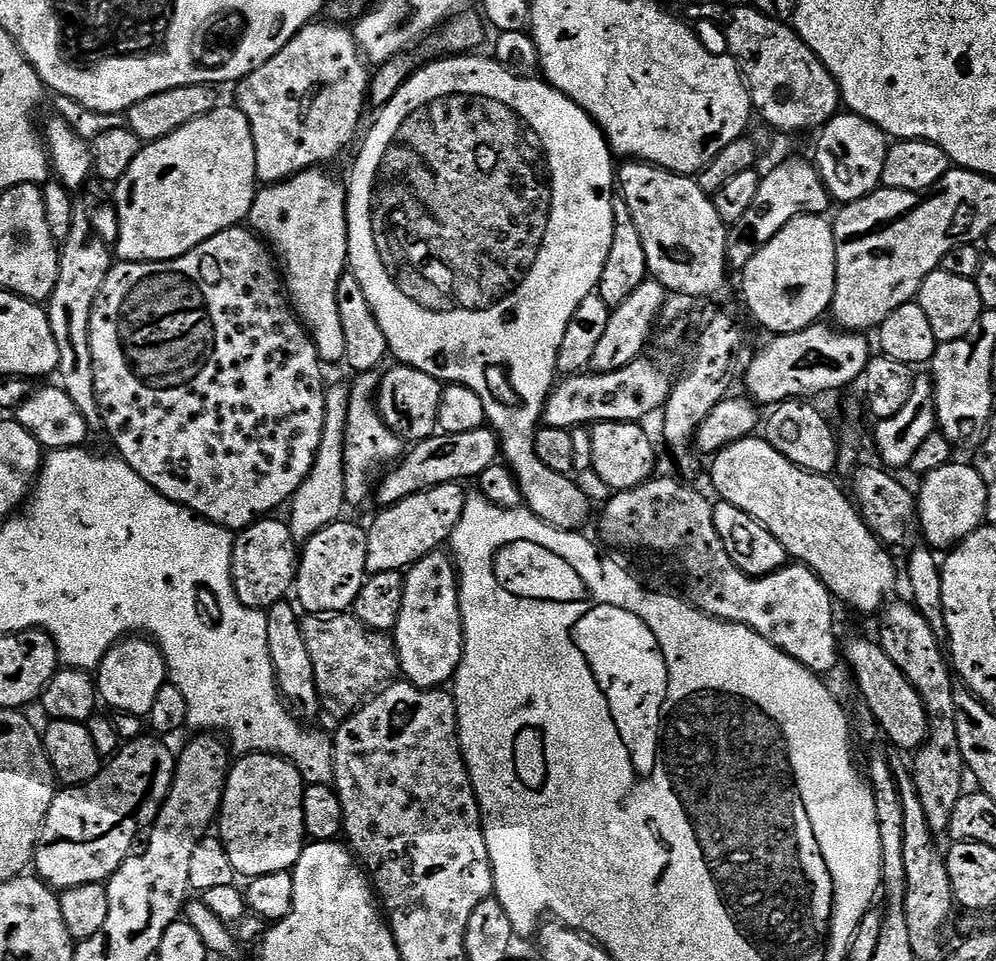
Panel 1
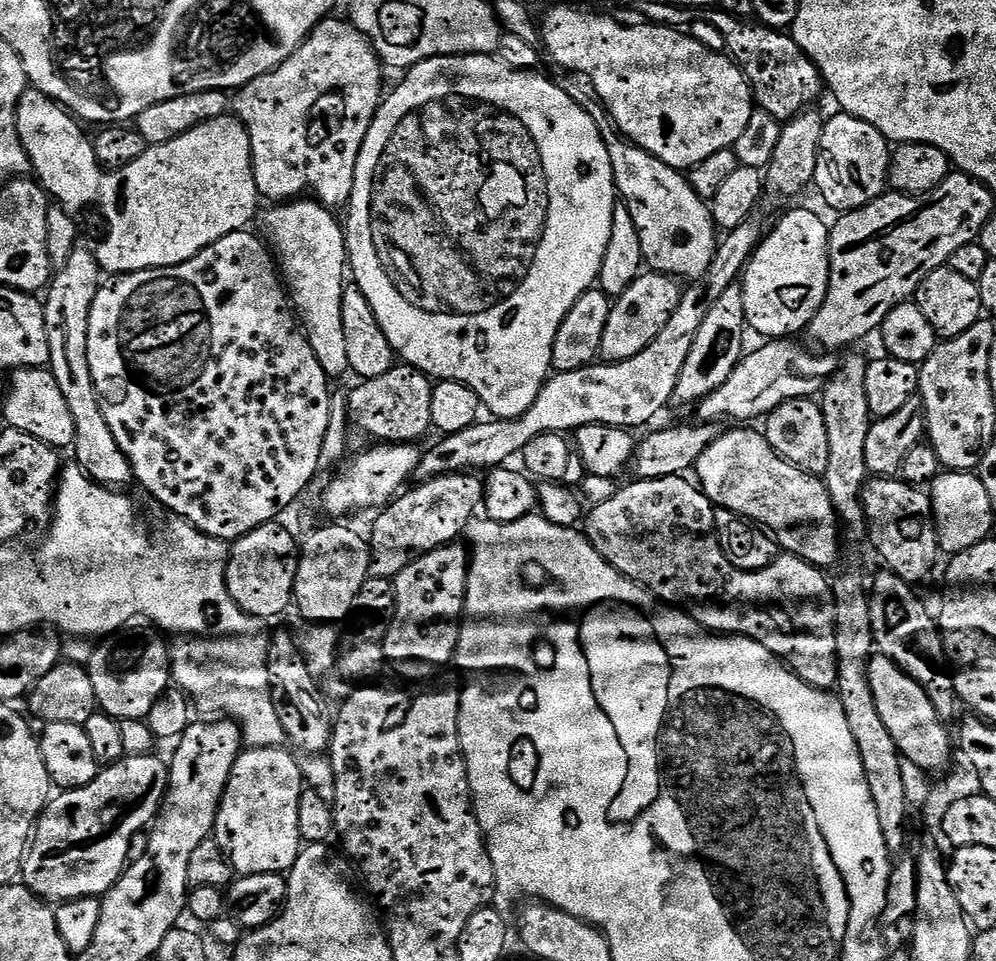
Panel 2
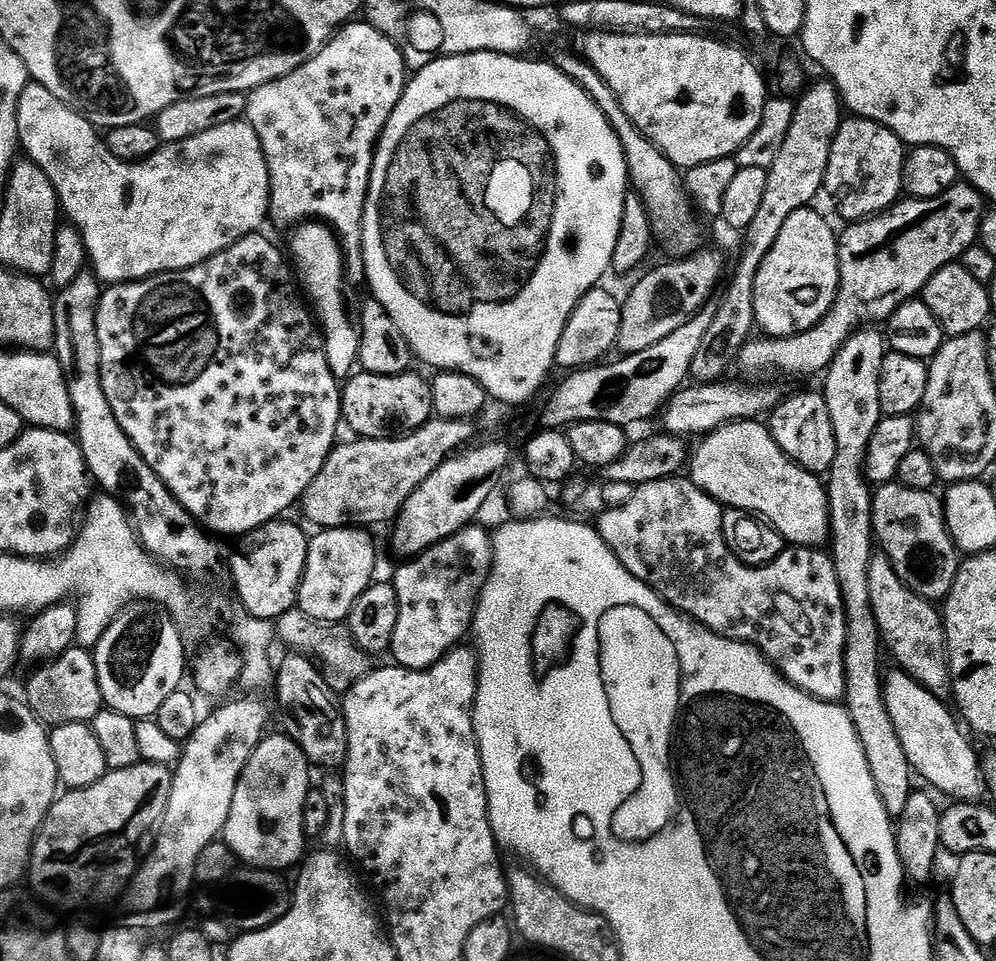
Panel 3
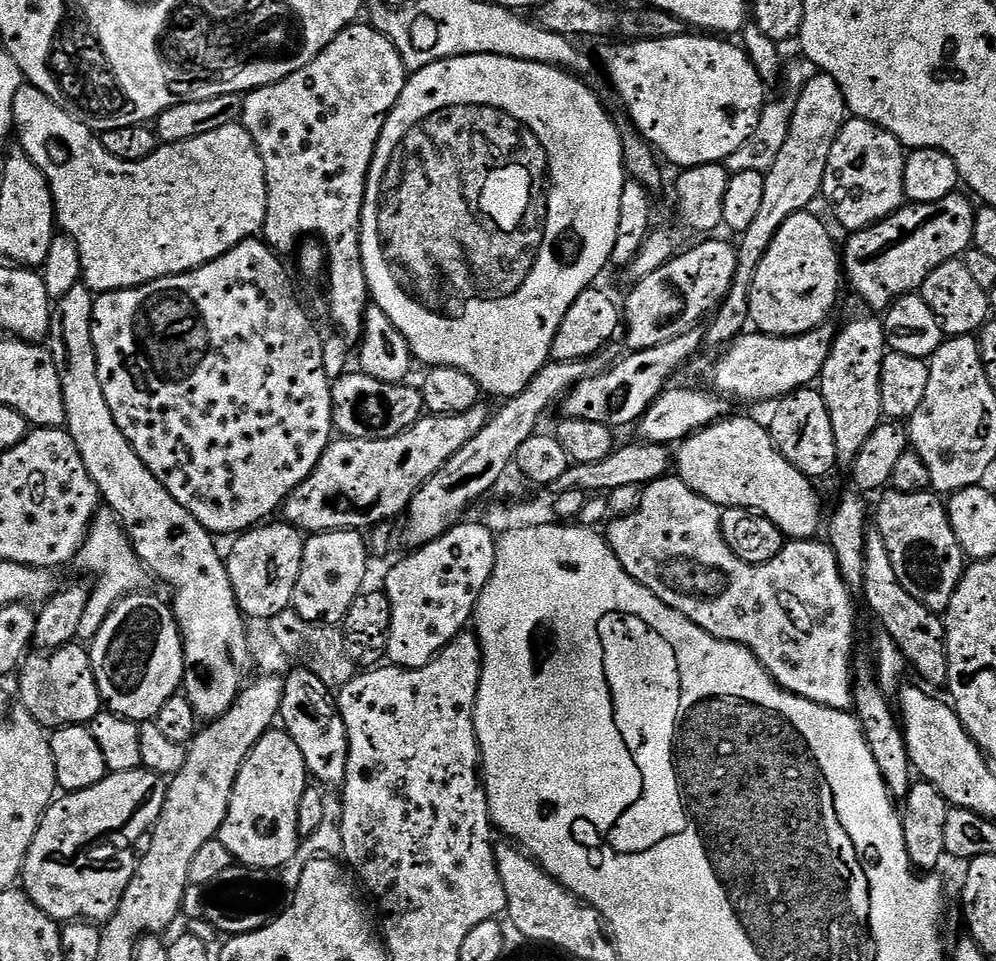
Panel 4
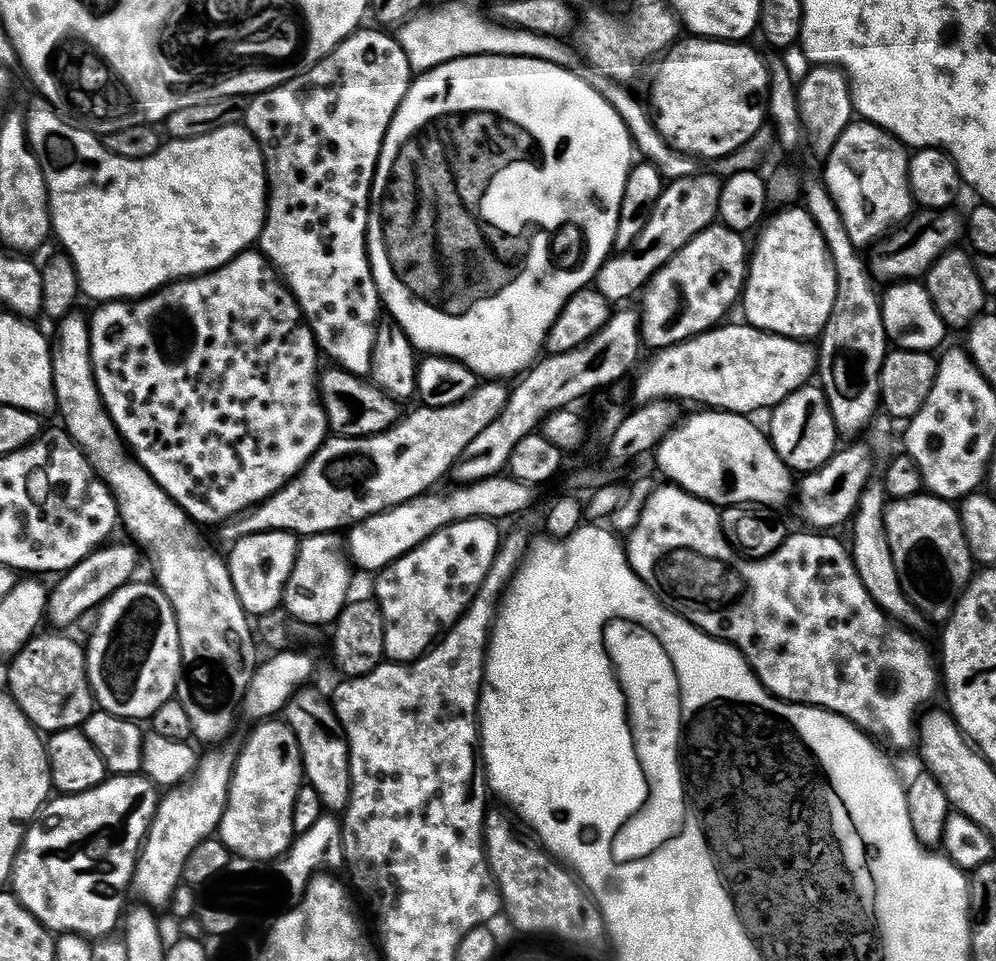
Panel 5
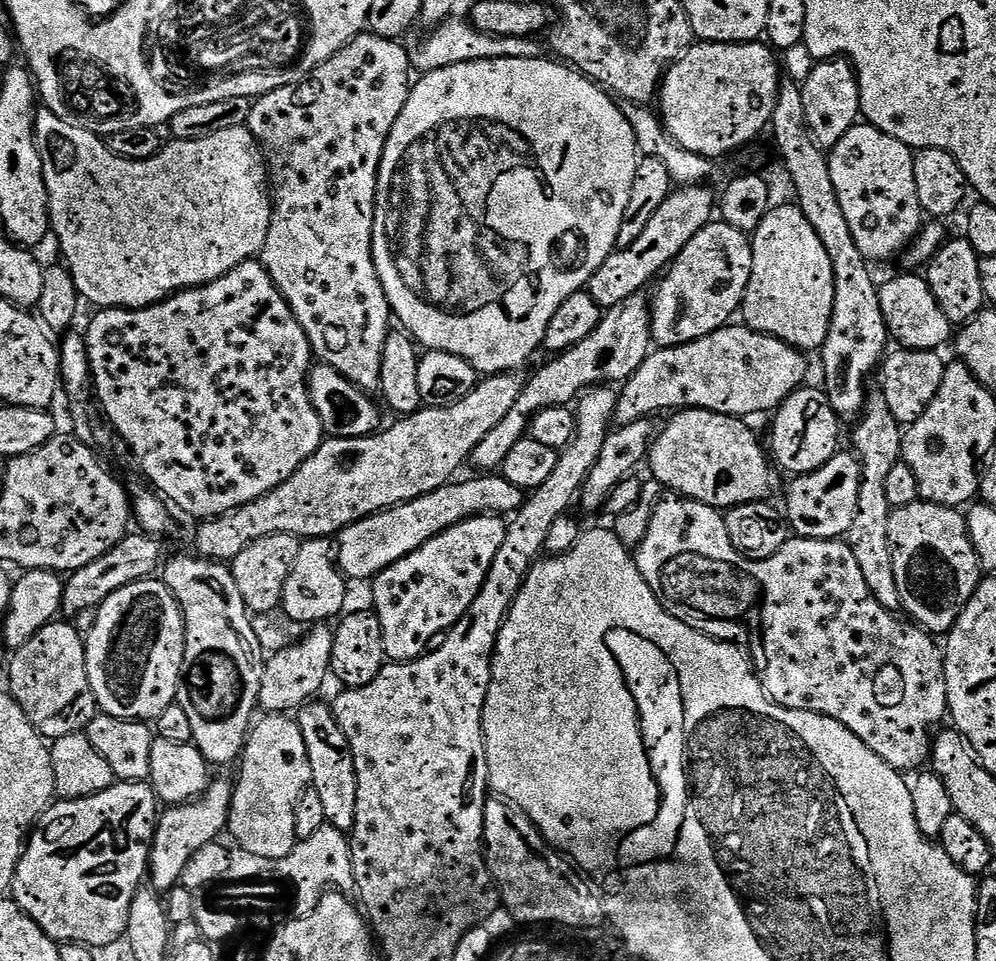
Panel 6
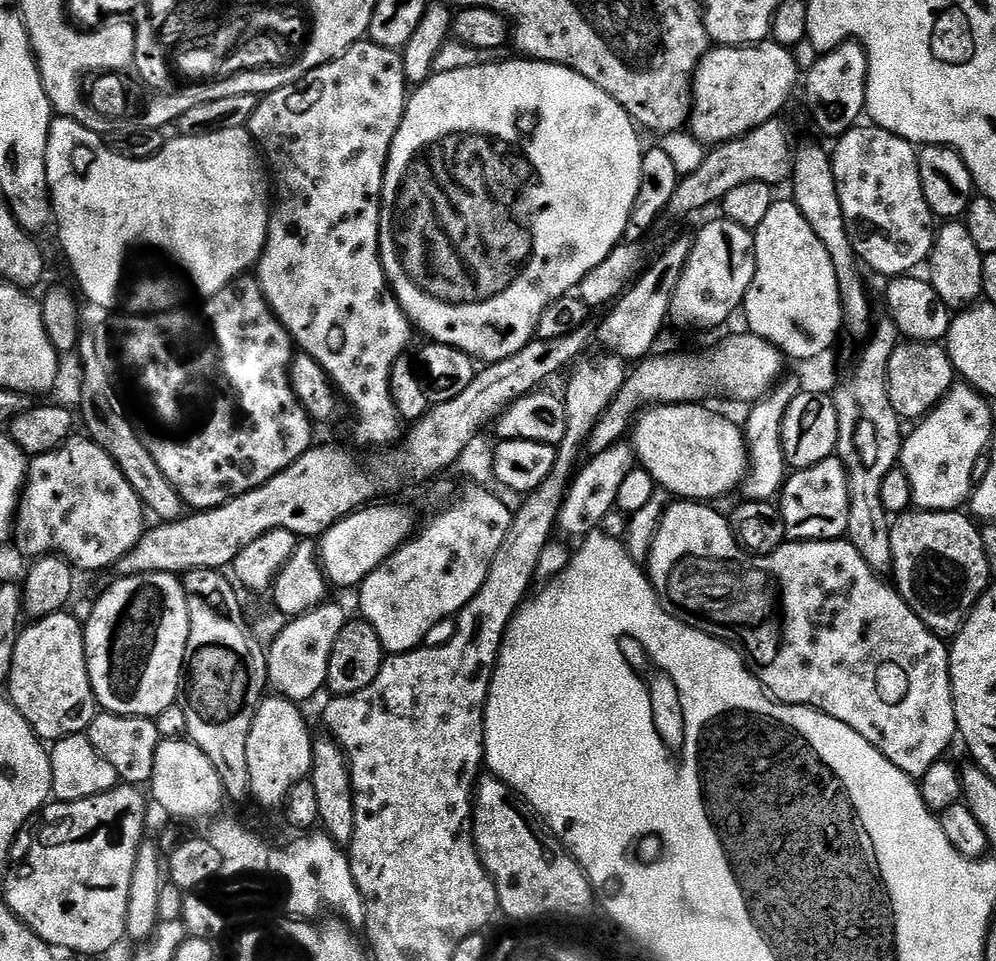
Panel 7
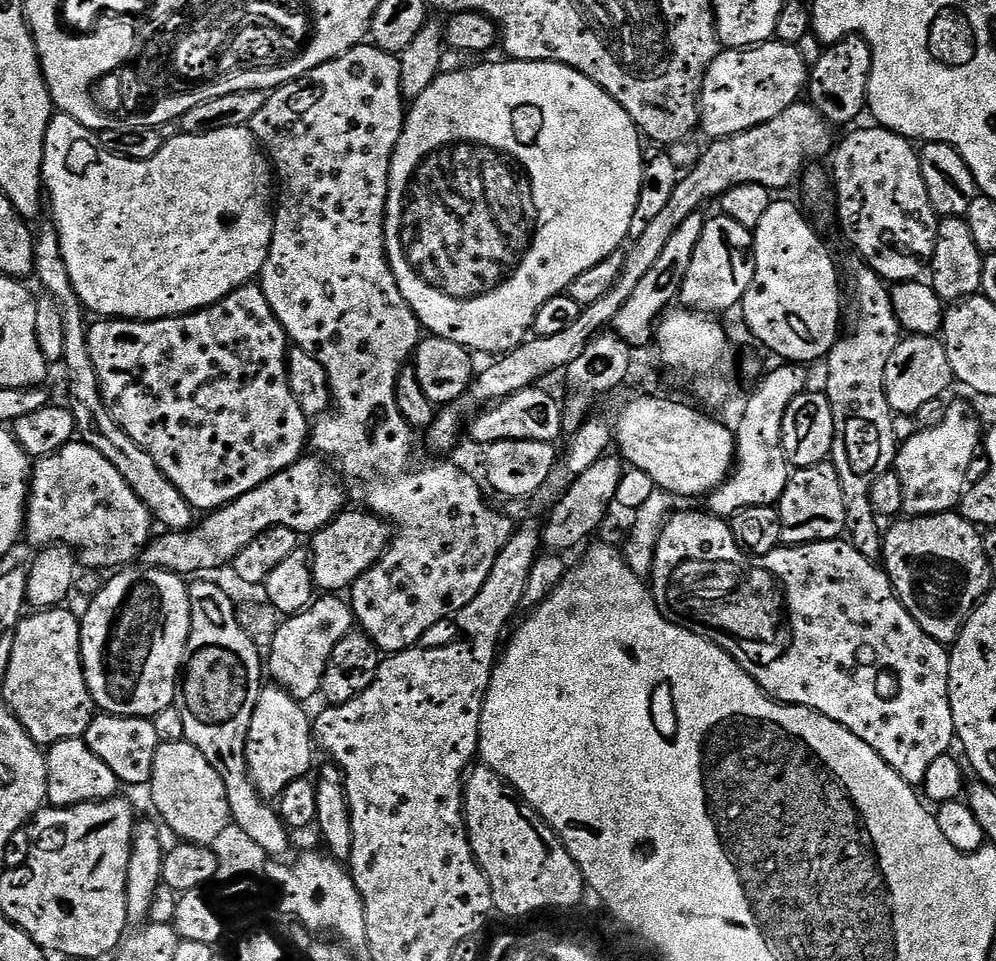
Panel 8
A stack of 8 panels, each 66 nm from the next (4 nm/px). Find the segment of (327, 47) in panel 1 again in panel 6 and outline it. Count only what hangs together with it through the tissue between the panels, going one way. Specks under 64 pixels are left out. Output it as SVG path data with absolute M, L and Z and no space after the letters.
M371 34L356 36L342 51L335 52L325 64L317 66L305 80L301 80L298 84L287 84L259 97L253 103L252 113L246 125L251 130L252 137L260 143L270 173L272 217L266 234L266 242L258 253L258 259L270 274L272 281L276 283L276 289L286 298L286 302L290 306L294 318L298 318L302 330L306 330L306 338L310 342L315 359L329 364L330 367L341 372L346 379L354 382L369 394L375 393L380 387L382 350L390 331L388 299L376 273L376 263L372 257L372 223L376 209L376 179L380 173L380 159L384 153L390 130L396 119L402 114L404 103L408 100L410 91L410 80L408 84L410 52L407 47L404 49L402 45L403 43L395 40L387 40Z

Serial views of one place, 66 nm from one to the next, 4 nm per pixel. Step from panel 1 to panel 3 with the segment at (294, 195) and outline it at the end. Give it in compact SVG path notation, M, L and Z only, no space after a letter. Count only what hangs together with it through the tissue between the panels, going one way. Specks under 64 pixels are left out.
M304 222L297 228L300 229L292 236L290 260L302 288L302 283L304 283L303 291L306 296L306 291L308 291L307 299L310 304L310 299L312 299L311 307L322 329L324 349L330 370L337 382L344 382L353 375L360 358L360 334L357 325L353 321L352 324L348 321L348 312L344 309L345 253L342 251L342 244L337 233L329 225L323 222Z

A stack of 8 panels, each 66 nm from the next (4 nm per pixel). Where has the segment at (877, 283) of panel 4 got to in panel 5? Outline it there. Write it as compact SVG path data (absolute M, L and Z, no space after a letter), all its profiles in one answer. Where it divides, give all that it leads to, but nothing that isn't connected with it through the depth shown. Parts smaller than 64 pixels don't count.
M920 210L907 224L895 229L887 238L879 241L866 256L869 272L877 281L887 282L915 281L927 277L932 265L939 256L953 251L961 243L966 232L963 219L955 216L952 210Z

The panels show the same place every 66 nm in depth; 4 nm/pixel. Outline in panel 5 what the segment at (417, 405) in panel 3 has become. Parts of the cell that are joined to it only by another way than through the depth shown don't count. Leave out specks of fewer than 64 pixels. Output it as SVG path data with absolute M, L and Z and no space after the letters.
M333 367L333 372L325 371L319 377L320 403L328 419L328 427L337 437L359 438L377 436L389 432L402 419L401 401L394 399L388 392L383 392L371 379L345 372L343 368Z

